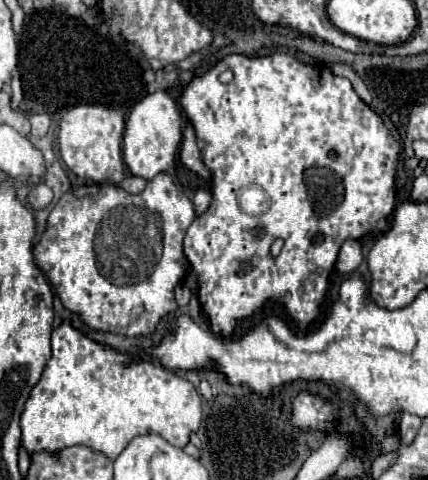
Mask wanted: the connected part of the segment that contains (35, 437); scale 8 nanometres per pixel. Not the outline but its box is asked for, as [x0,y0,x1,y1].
[21,322,201,460]

